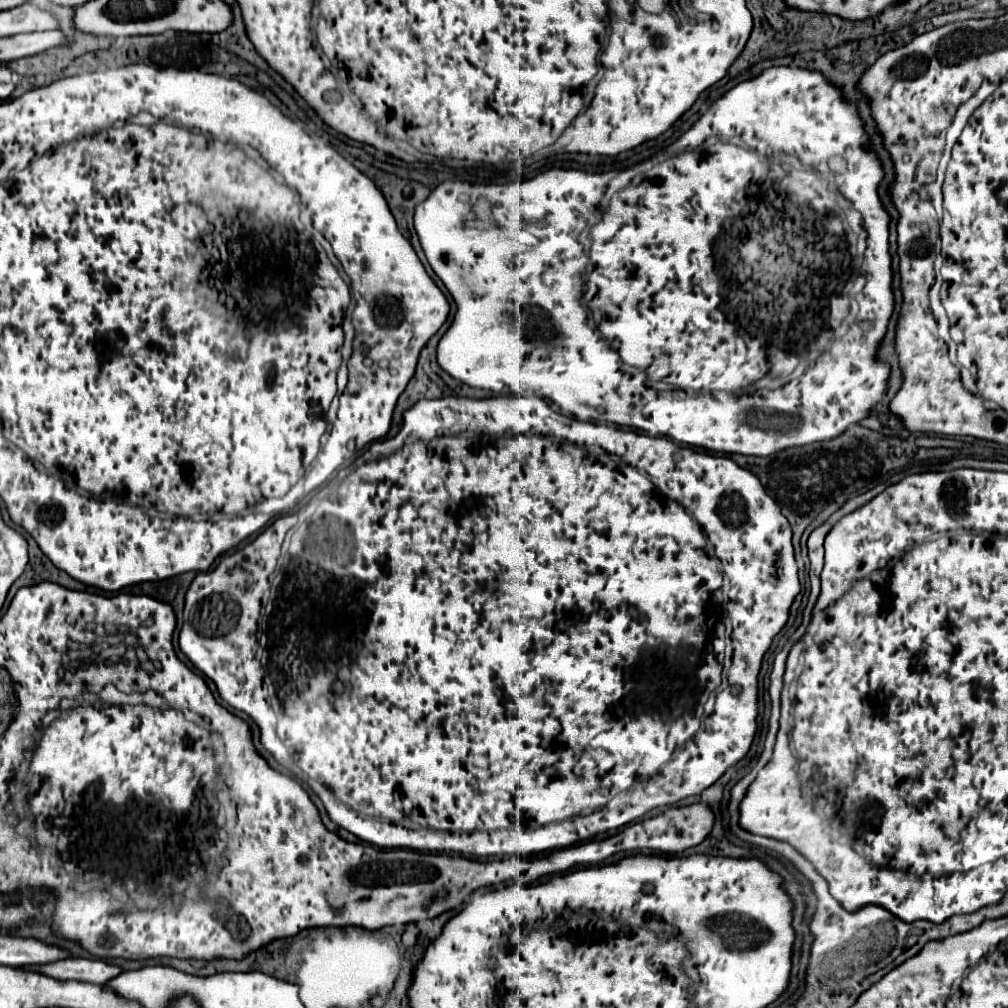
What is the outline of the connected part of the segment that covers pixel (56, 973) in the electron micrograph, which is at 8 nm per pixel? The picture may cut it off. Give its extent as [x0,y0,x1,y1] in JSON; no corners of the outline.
[25,958,121,984]

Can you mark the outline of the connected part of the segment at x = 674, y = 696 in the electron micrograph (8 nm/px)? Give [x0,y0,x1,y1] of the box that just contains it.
[179,396,801,858]

